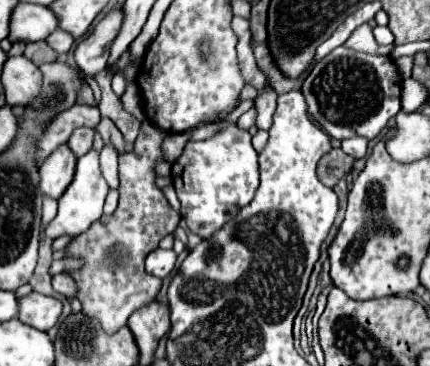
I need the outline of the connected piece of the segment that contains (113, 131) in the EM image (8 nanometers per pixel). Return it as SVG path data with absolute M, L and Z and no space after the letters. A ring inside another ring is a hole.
M102 117L102 121L100 121L100 125L96 127L96 131L102 135L102 139L104 139L104 145L114 145L114 149L118 151L118 155L124 155L126 153L126 147L124 147L124 137L122 137L122 133L118 131L118 127L116 125L112 125L112 121L110 119L106 119L106 117Z

